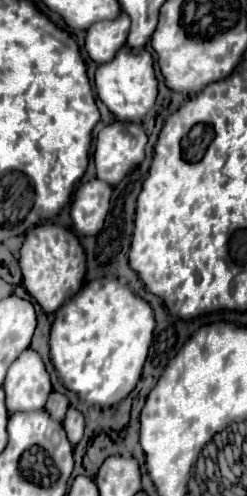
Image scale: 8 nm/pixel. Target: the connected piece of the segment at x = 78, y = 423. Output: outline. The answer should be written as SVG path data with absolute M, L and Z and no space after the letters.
M69 407L67 411L67 417L63 421L63 427L67 431L67 437L71 441L71 445L77 445L85 433L85 419L83 415L75 409L75 407Z

